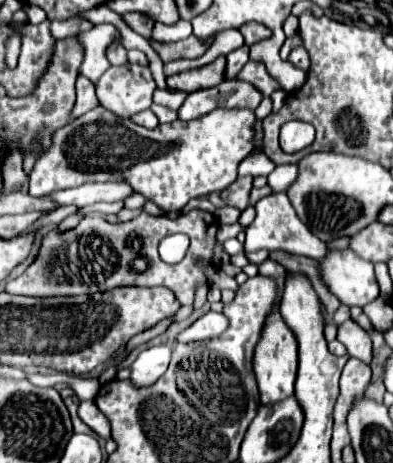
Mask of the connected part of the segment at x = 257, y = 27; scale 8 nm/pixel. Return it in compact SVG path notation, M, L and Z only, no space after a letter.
M247 22L239 30L245 36L245 40L247 40L249 46L255 44L255 42L259 42L259 40L263 40L263 38L269 38L271 36L271 30L267 26L261 26L259 22Z

